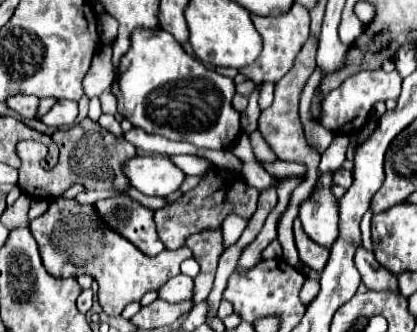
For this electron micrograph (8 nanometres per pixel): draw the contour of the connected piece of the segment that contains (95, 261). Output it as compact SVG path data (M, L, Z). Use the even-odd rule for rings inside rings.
M64 198L52 200L46 214L30 222L30 232L38 242L42 262L50 274L60 278L92 274L100 286L100 306L108 316L120 316L128 302L140 300L148 290L160 288L160 284L180 272L182 260L192 256L192 250L186 246L178 250L162 250L158 256L146 256L126 238L108 230L90 204L80 206L74 200Z

